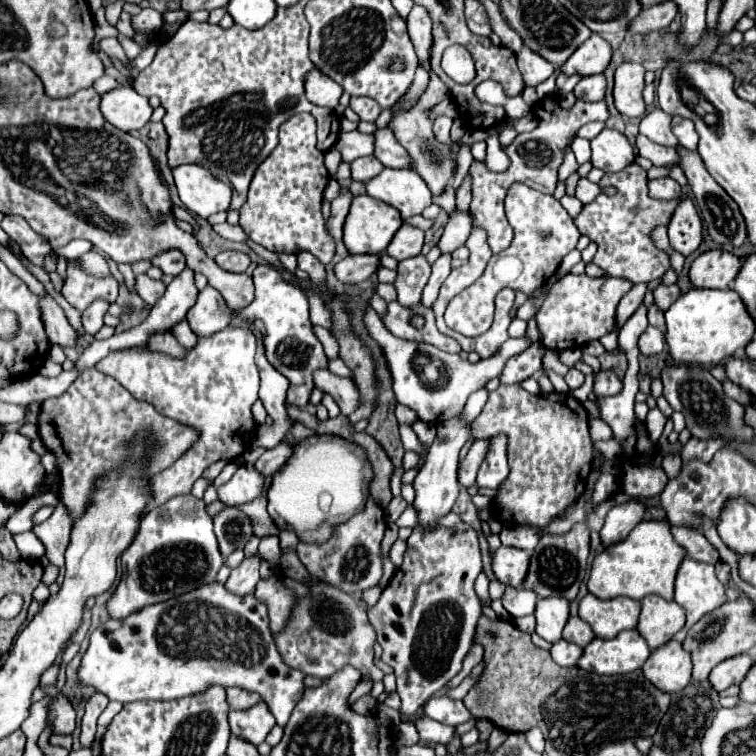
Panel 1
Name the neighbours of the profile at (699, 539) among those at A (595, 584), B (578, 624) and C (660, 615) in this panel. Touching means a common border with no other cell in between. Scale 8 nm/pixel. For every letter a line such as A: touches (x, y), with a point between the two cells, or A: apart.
A: touches (677, 542)
B: apart
C: apart

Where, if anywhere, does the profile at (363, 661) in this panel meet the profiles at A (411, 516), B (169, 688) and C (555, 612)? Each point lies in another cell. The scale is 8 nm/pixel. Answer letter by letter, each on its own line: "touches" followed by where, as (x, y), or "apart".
A: apart
B: touches (284, 661)
C: apart

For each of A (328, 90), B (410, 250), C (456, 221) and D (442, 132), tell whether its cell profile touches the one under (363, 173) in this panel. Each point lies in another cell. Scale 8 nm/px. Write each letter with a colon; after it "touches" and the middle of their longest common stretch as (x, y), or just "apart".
A: apart
B: apart
C: apart
D: apart

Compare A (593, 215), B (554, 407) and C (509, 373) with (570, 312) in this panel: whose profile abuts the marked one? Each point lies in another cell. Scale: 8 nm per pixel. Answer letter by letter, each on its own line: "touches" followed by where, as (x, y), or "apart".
A: touches (620, 277)
B: apart
C: touches (543, 345)

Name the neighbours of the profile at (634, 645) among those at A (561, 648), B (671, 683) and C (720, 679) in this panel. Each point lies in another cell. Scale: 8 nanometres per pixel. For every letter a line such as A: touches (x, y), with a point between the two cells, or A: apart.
A: touches (580, 657)
B: touches (646, 659)
C: apart

